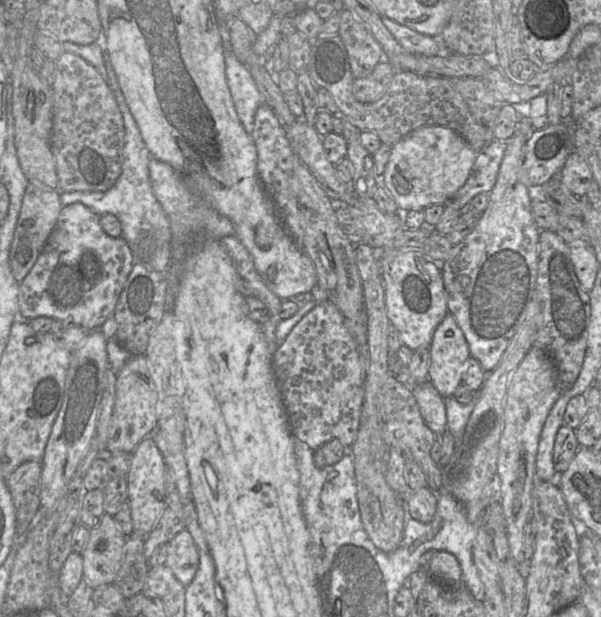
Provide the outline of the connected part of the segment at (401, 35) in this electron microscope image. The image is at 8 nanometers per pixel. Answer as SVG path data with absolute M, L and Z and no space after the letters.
M382 17L383 24L395 37L398 43L408 52L414 55L426 55L426 56L436 56L436 55L449 55L454 53L449 53L447 48L440 43L439 37L433 37L430 35L422 34L418 31L415 31L405 25L399 24L394 20L391 20L387 17Z

